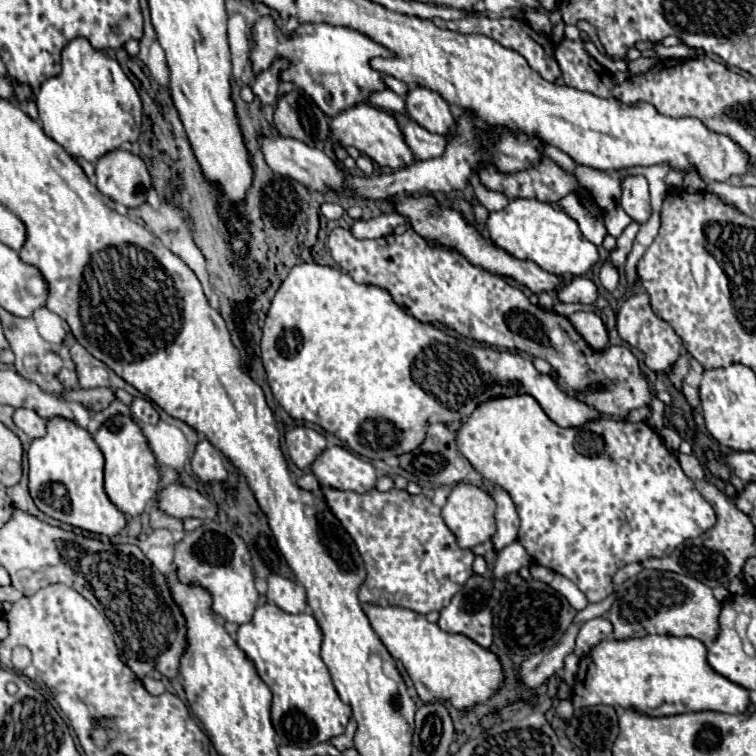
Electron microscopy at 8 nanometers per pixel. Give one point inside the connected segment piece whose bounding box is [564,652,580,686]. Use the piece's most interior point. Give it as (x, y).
(571, 663)

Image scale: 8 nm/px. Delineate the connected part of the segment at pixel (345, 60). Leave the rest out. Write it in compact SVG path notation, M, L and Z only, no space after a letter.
M260 16L258 24L254 24L252 28L252 46L248 58L256 76L270 68L274 60L286 58L288 68L280 72L280 80L292 82L294 86L302 88L308 96L312 96L312 100L326 116L334 116L344 108L368 102L374 92L386 90L382 72L374 70L370 66L370 60L394 58L394 52L370 40L362 32L330 24L300 24L292 36L282 40L282 32L276 20L272 16Z

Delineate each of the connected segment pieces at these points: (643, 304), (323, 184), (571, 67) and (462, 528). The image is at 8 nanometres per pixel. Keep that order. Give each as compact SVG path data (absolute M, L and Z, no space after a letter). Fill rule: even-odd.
M638 292L624 300L624 304L620 306L618 316L616 316L616 328L624 342L628 342L632 348L638 348L644 354L646 366L652 368L654 372L666 372L680 354L680 348L682 348L680 338L676 336L676 332L672 330L672 326L668 322L664 322L662 318L658 318L652 312L650 298L646 292Z
M258 134L258 142L260 142L266 164L274 172L278 172L280 176L290 176L290 178L302 182L304 186L308 186L310 190L318 190L318 192L330 192L330 190L338 192L340 190L340 186L344 182L344 176L324 152L306 146L304 142L300 142L296 138L284 138L284 136Z
M562 40L556 50L564 82L576 90L596 94L596 60L582 48L580 42Z
M464 482L454 486L442 508L442 518L452 534L458 534L460 548L474 548L490 540L496 532L494 514L496 502L492 496L478 486Z

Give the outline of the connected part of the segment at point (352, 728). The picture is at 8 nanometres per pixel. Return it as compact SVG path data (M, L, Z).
M350 720L350 722L348 722L348 726L346 726L346 730L344 730L344 734L340 734L340 736L336 736L336 738L330 738L328 742L330 742L334 748L338 748L340 752L344 752L344 750L352 748L354 732L356 732L356 722L354 722L354 720Z

